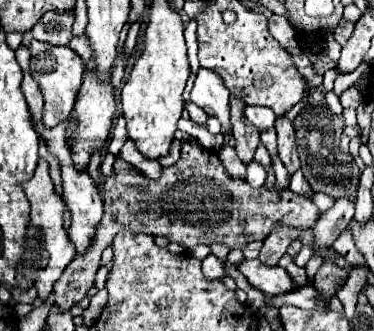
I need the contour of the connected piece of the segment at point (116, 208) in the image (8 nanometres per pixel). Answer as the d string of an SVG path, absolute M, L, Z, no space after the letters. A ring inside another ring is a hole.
M183 140L179 162L165 168L159 180L143 176L139 170L133 170L131 164L123 162L123 158L117 158L115 176L105 178L103 184L103 202L105 214L97 226L91 250L87 250L85 256L77 254L55 282L53 292L59 312L69 312L85 298L101 266L101 252L113 242L119 230L167 236L171 242L177 242L185 248L193 248L197 244L211 246L219 242L229 248L243 250L253 240L265 240L275 224L307 230L321 216L311 200L297 196L291 190L277 192L267 190L265 186L251 188L245 180L231 178L217 154L189 140Z

